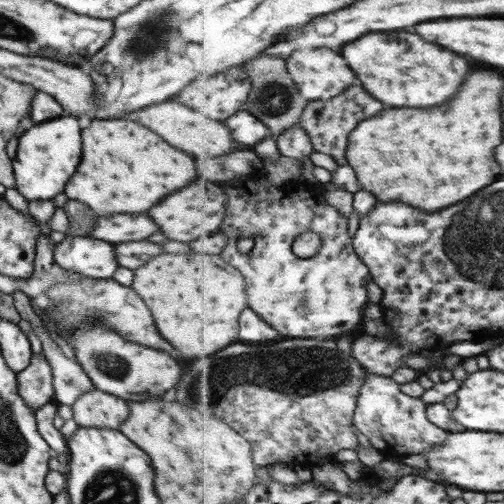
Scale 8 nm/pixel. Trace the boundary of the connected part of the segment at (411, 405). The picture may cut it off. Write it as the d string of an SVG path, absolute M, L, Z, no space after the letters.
M368 371L368 380L363 391L358 396L358 408L354 412L354 425L368 436L375 448L385 455L404 457L418 455L424 450L430 450L436 444L448 440L448 432L428 416L427 401L410 396L403 391L403 385L394 377L380 376Z

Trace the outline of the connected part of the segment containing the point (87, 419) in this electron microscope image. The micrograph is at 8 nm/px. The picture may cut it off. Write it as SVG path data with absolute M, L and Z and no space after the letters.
M96 388L84 392L71 408L76 424L86 428L116 429L130 414L124 399Z

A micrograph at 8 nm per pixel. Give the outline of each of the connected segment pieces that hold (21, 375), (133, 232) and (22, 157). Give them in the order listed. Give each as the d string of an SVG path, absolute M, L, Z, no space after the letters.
M32 356L30 364L16 373L18 392L24 402L36 411L54 398L51 366L45 356Z
M116 214L108 218L100 218L92 236L106 242L130 242L130 240L146 240L156 234L158 226L148 216L132 216L132 214Z
M68 116L32 126L20 136L16 157L12 159L15 190L28 203L53 201L58 194L64 193L66 182L80 164L80 156L82 156L82 140L76 118Z

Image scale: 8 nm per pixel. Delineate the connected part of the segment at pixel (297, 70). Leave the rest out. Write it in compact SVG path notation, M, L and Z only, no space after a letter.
M330 48L296 52L296 56L292 56L287 63L292 77L294 77L294 80L300 87L301 93L309 101L335 99L336 96L343 95L348 88L358 82L358 74L348 64L348 60L342 54L338 54L338 52L330 50Z

